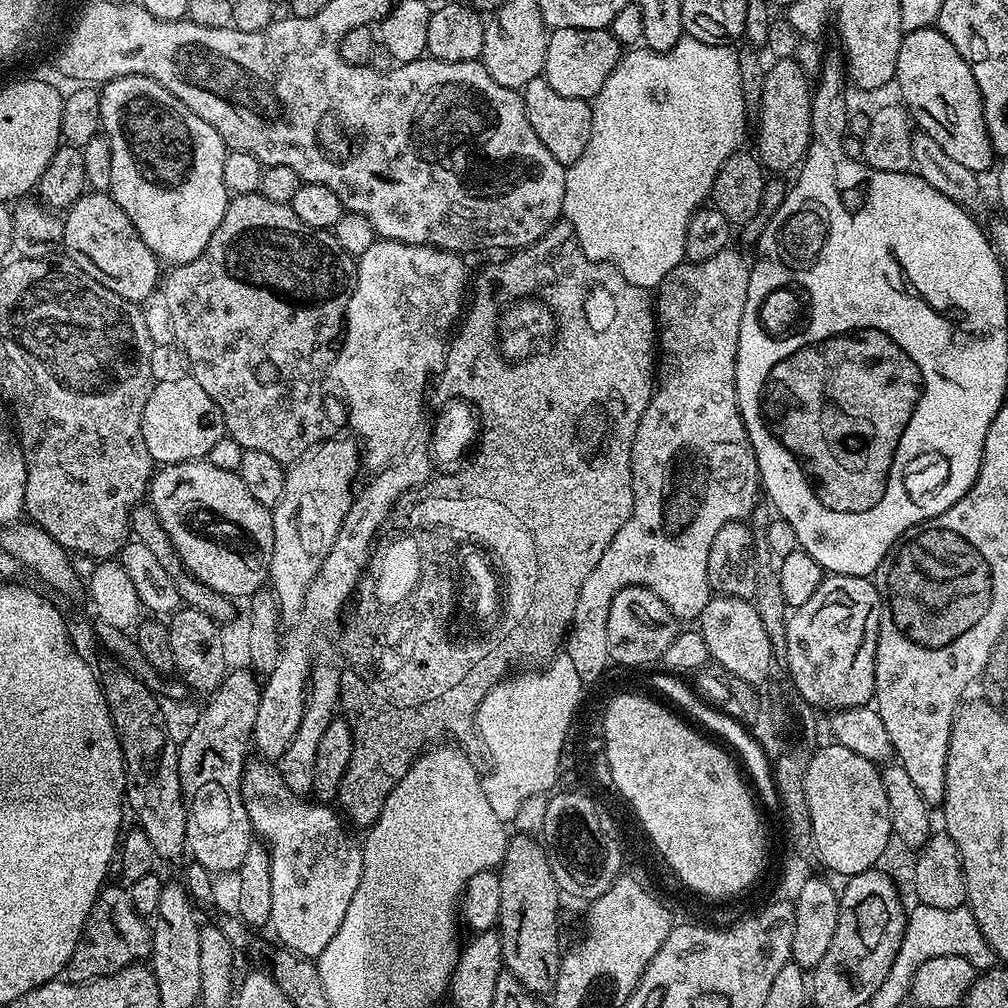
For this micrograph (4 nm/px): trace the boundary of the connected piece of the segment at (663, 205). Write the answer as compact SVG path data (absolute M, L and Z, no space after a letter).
M685 35L668 52L653 52L647 46L636 46L625 51L619 64L606 78L602 90L591 101L592 105L592 137L586 142L586 150L582 150L582 158L578 162L567 165L566 194L564 195L563 219L571 224L576 241L582 246L586 258L601 260L604 264L612 264L630 282L639 288L659 289L678 265L685 263L686 234L692 216L705 207L712 195L714 178L718 170L735 152L741 151L744 131L748 128L750 113L743 104L742 85L738 72L739 54L735 47L727 44L707 44L698 42L692 36Z

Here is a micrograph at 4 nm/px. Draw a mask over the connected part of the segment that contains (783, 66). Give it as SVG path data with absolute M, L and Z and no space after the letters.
M780 58L767 65L758 113L760 125L756 128L755 155L772 174L791 173L804 163L804 156L812 142L813 85L799 62L793 58Z

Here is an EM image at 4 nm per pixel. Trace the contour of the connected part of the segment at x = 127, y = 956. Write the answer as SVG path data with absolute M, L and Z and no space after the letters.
M105 886L100 889L100 901L90 910L78 946L68 963L66 976L72 982L96 980L99 976L110 976L120 971L127 964L147 961L151 955L152 930L149 921L134 910L123 887Z

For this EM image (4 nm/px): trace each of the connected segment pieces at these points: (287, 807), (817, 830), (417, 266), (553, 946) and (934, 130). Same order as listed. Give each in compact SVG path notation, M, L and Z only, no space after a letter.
M249 759L244 766L240 793L253 833L268 845L270 928L276 931L285 949L301 957L318 958L330 938L338 934L354 890L362 882L363 847L348 837L345 821L335 807L294 794L282 782L275 763Z
M829 743L825 748L820 746L815 749L809 769L806 770L806 800L809 802L814 851L830 871L837 872L841 878L847 878L875 869L879 865L876 863L883 858L888 848L888 839L891 841L894 836L890 802L882 786L881 769L875 763L840 743Z
M377 238L370 250L357 259L356 284L348 302L346 327L330 372L344 391L348 424L356 431L355 439L364 451L362 464L365 469L369 468L369 473L375 474L389 464L397 463L420 424L428 379L432 371L434 376L443 365L450 337L466 304L464 291L470 288L470 272L468 276L464 260L463 255L430 244L407 244L383 238Z
M513 835L508 841L508 849L499 866L500 885L502 886L502 906L498 931L502 942L502 958L507 971L514 974L526 986L528 992L541 998L547 997L556 988L560 973L560 899L562 893L554 878L554 870L550 870L548 853L543 843L531 840L528 836Z
M935 26L916 29L913 32L905 31L904 41L898 50L894 84L895 87L900 87L899 99L903 107L907 108L915 127L934 138L959 165L966 166L968 170L977 174L984 174L991 166L992 160L994 161L992 139L984 117L984 103L980 97L978 82L974 82L974 74L970 66L966 66L966 58L962 58L962 54L954 50L954 42L950 42L950 38L946 38L946 34L942 34Z

